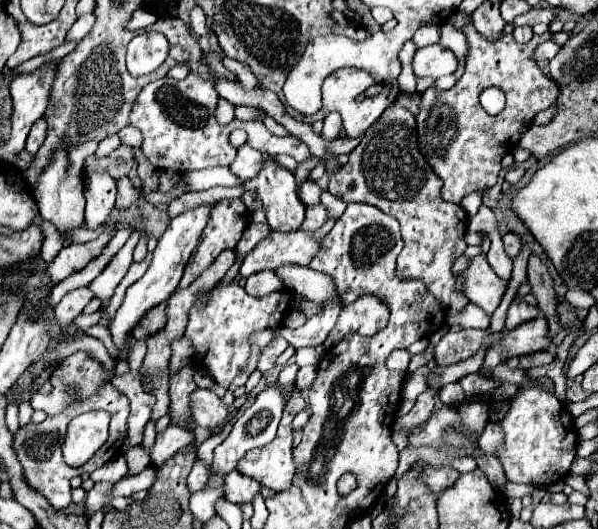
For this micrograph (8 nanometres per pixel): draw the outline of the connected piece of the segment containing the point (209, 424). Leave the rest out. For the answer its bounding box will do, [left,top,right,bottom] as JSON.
[190,388,228,430]

